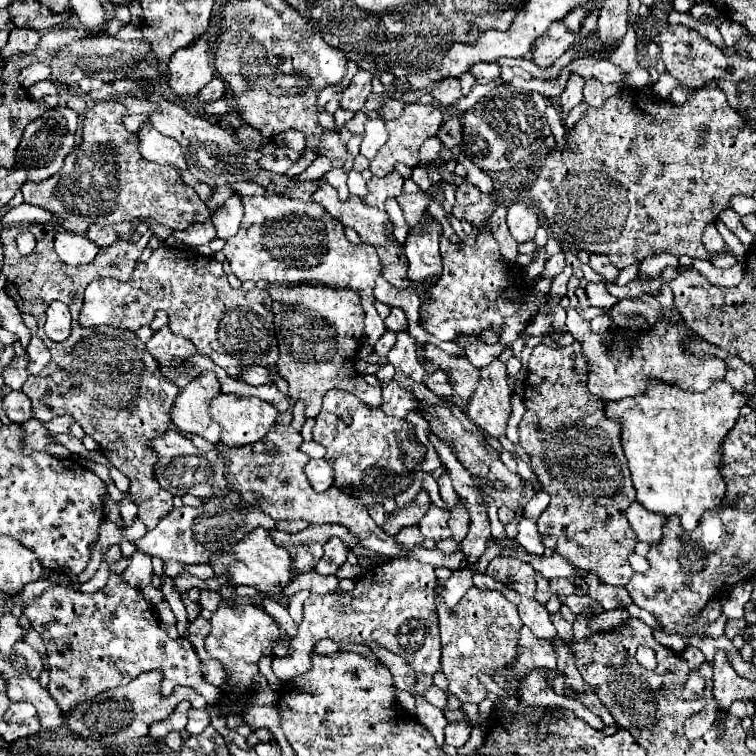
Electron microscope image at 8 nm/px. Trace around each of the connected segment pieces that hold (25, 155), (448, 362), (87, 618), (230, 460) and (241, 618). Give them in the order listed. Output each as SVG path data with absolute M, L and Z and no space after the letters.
M64 105L52 107L48 113L44 113L44 117L38 117L36 121L28 123L28 127L24 129L22 141L16 149L14 167L26 169L30 183L40 183L56 175L64 165L64 157L76 147L76 133L78 133L78 113Z
M432 343L424 345L424 361L432 363L436 369L444 369L448 374L448 383L452 385L454 393L462 399L470 399L476 383L479 381L480 370L475 368L464 357L449 354Z
M111 574L106 589L92 595L68 587L50 587L26 607L24 615L32 619L34 629L46 643L52 665L50 695L64 713L92 701L106 689L128 685L140 673L154 669L164 671L162 691L166 695L178 685L190 685L206 697L208 705L220 701L220 689L200 677L200 659L192 645L186 639L170 639L160 629L154 609L144 601L142 591L124 583L120 575Z
M274 425L270 429L270 433L264 437L264 441L258 441L254 445L246 445L240 449L228 449L226 445L216 445L216 451L220 453L220 457L226 461L226 469L224 469L224 479L226 479L226 489L218 491L216 495L224 497L230 491L238 493L244 501L244 505L260 505L260 509L270 515L274 521L294 521L294 519L304 519L306 523L314 523L314 525L324 525L324 523L338 523L338 525L346 525L350 527L350 531L354 535L360 537L362 547L372 549L384 557L402 557L402 559L414 559L414 561L422 561L422 563L430 563L434 567L448 567L448 569L456 569L456 567L466 567L464 565L464 551L458 549L454 553L442 553L438 549L428 551L422 545L416 545L414 549L402 549L398 545L398 541L392 535L386 535L368 515L364 503L360 499L354 497L350 487L344 489L328 489L324 493L316 493L306 475L304 475L304 467L308 463L308 455L300 451L300 443L302 443L302 435L294 429L294 427L284 427L284 425Z
M244 597L236 599L222 599L216 613L212 613L212 631L206 637L206 649L212 657L224 663L230 671L228 681L222 687L222 693L230 699L242 697L252 687L252 677L258 673L258 661L264 653L272 653L272 645L280 635L278 623L260 607L252 603L244 603Z

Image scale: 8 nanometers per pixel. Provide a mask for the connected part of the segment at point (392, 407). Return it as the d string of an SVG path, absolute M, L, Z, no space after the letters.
M390 381L388 385L382 387L382 399L384 401L382 401L380 409L388 415L406 419L406 413L410 413L410 411L422 413L420 405L418 405L418 399L412 395L412 391L402 389L396 381Z

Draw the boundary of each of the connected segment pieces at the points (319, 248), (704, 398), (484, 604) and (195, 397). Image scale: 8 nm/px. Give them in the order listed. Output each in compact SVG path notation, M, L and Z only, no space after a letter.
M242 197L244 219L240 231L224 245L224 255L230 261L232 273L240 281L266 279L274 285L320 283L334 289L356 289L362 293L366 327L364 343L374 343L386 331L382 317L374 309L374 281L380 275L376 251L366 245L354 245L344 235L344 225L330 217L318 203L304 203L288 197Z
M650 381L646 395L626 397L616 403L606 401L608 417L618 417L618 421L622 423L622 449L632 471L640 505L652 513L662 513L666 519L678 515L680 525L688 531L696 529L704 511L718 511L722 507L726 491L724 477L720 473L722 441L736 425L740 417L740 407L744 407L746 403L748 399L742 393L736 393L726 381L712 383L704 393L684 393L674 385L660 385Z
M468 589L468 593L456 603L454 607L448 607L440 597L436 597L438 605L438 619L440 619L440 635L442 635L442 671L450 683L448 693L456 695L462 703L480 703L486 697L486 687L478 681L478 675L492 675L496 669L504 669L516 655L516 641L520 637L522 621L516 613L516 607L510 601L504 601L502 593L490 591L490 589Z
M206 371L192 379L176 397L170 419L180 433L200 435L206 441L218 443L220 425L208 417L208 401L220 395L220 383L214 373Z

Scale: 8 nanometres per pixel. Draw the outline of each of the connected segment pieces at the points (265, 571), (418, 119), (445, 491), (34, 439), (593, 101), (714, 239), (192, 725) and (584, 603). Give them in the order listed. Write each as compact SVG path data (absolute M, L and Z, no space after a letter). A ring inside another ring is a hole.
M256 529L256 531L248 533L242 541L230 545L230 549L226 553L212 555L208 559L208 563L216 575L226 573L228 579L232 581L232 585L248 585L248 587L254 587L268 597L280 597L282 587L286 587L290 583L292 559L284 547L274 545L272 537L264 529Z
M410 103L404 107L402 115L394 121L388 121L386 127L388 127L388 141L378 149L376 157L370 161L361 154L358 154L354 159L353 170L362 172L364 169L368 169L374 173L376 177L384 177L388 175L390 171L394 171L394 165L396 163L404 163L408 167L416 167L420 163L420 157L418 157L418 149L422 147L422 143L430 137L434 137L438 133L442 125L442 111L434 105L422 105L422 103ZM430 111L436 111L436 117L430 113Z
M446 469L436 481L439 485L440 496L447 504L447 509L450 510L458 502L458 495L452 487L448 470Z
M30 419L22 425L24 429L24 451L28 453L36 453L36 451L44 451L44 447L50 443L48 439L48 431L44 429L44 423L38 419Z
M586 81L586 85L584 85L584 101L590 107L600 107L608 97L616 95L620 89L622 89L622 83L602 85L600 81Z
M714 223L706 225L706 229L704 229L704 233L702 233L702 243L704 243L704 247L708 249L708 253L710 253L710 255L714 255L714 253L720 253L720 251L726 251L726 249L728 249L728 247L726 247L726 243L722 241L720 233L716 231L716 225L714 225Z
M190 709L188 711L188 725L186 725L188 735L200 735L208 725L210 725L210 717L208 717L206 709Z
M570 595L568 597L559 596L559 599L562 601L563 605L567 605L573 613L576 613L576 615L579 613L601 613L603 611L600 603L589 595Z

